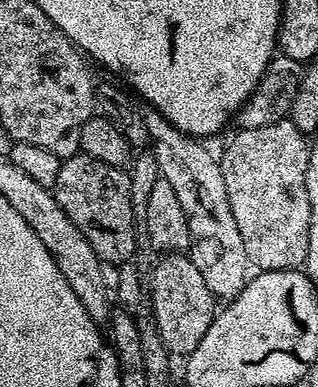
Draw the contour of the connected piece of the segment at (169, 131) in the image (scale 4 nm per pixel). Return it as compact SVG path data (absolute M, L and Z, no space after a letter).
M155 107L142 109L143 121L148 129L149 142L158 161L161 178L168 181L181 202L190 232L187 255L205 278L215 298L224 301L236 296L248 279L248 262L241 233L230 212L226 185L222 178L220 162L200 143L197 138L185 134L162 117Z

